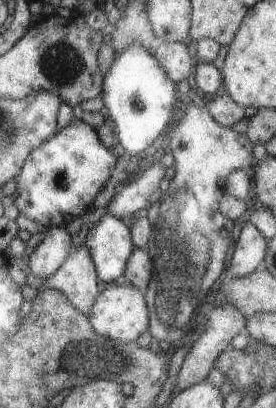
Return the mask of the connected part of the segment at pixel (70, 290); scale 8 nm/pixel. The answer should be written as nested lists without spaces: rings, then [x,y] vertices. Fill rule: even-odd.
[[[76,233],[70,235],[68,241],[68,257],[64,259],[64,263],[60,267],[56,267],[56,271],[46,279],[46,283],[42,283],[40,289],[46,291],[58,291],[62,295],[66,295],[70,299],[70,303],[80,311],[80,313],[88,313],[90,307],[94,305],[102,285],[98,281],[94,263],[90,259],[90,251],[86,249],[86,245],[72,245],[72,239],[76,239]]]

